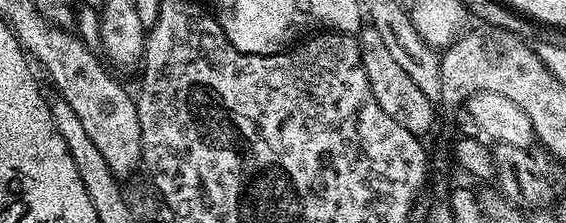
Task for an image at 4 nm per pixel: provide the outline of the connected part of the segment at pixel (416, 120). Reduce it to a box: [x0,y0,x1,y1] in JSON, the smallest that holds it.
[358,25,436,137]

